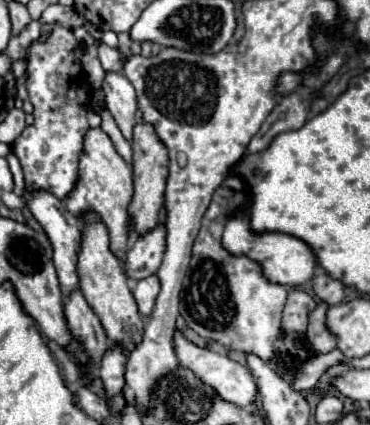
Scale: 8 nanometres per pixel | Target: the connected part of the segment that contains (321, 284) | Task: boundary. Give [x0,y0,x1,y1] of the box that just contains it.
[313,267,345,305]

